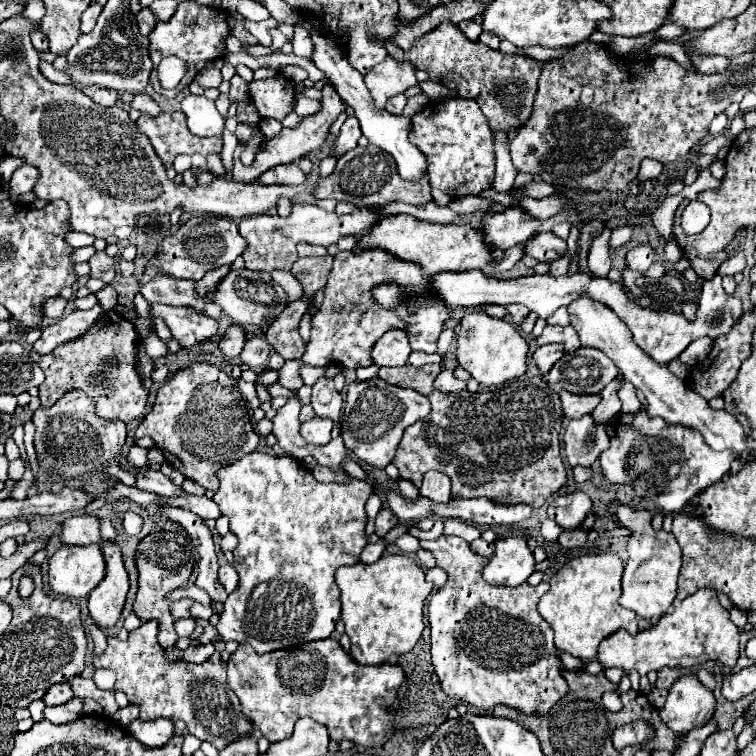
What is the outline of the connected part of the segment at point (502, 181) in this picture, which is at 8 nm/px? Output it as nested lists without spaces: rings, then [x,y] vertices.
[[[496,133],[494,145],[496,145],[496,181],[494,181],[494,189],[500,191],[500,193],[506,193],[512,187],[514,177],[518,175],[518,171],[514,169],[514,165],[510,161],[510,153],[508,153],[508,145],[506,145],[506,133]]]

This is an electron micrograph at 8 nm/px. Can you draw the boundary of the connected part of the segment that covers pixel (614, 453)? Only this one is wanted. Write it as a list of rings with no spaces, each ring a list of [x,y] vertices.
[[[646,411],[628,415],[626,423],[608,427],[610,447],[600,455],[604,477],[608,483],[632,485],[642,499],[650,499],[664,513],[674,513],[690,505],[694,495],[720,481],[728,471],[736,453],[718,453],[710,449],[702,437],[690,427],[668,425],[664,419],[652,419]]]

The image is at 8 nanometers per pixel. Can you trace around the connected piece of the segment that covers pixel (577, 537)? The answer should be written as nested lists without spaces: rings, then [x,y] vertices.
[[[574,529],[574,531],[562,531],[558,543],[566,549],[572,549],[572,547],[582,547],[588,539],[588,531],[584,529]]]

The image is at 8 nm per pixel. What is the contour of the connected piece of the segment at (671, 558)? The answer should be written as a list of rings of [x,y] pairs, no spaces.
[[[620,505],[618,507],[618,523],[620,527],[626,527],[632,531],[628,537],[628,561],[624,567],[624,577],[622,577],[622,597],[620,605],[626,609],[636,611],[642,619],[652,619],[664,615],[674,597],[676,597],[676,581],[682,565],[682,551],[668,531],[654,531],[652,529],[652,513],[644,507],[628,507]]]

